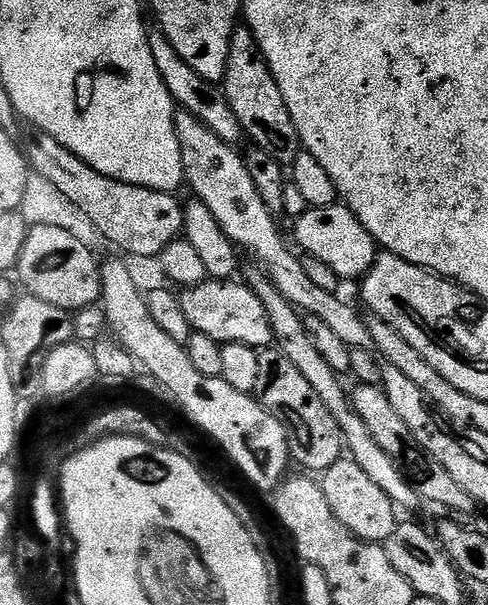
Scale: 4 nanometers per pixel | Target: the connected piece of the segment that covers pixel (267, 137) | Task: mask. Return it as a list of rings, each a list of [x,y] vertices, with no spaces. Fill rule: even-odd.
[[[246,25],[236,26],[233,33],[231,44],[229,45],[227,72],[221,86],[227,95],[227,100],[237,117],[237,121],[241,121],[246,138],[248,140],[252,139],[255,142],[252,144],[258,150],[269,153],[269,157],[273,157],[273,161],[284,165],[294,163],[295,158],[298,157],[301,150],[297,125],[293,125],[293,117],[289,117],[289,109],[285,109],[285,97],[281,97],[281,89],[277,89],[277,81],[273,81],[273,73],[261,53],[261,49],[257,45],[250,27]]]

